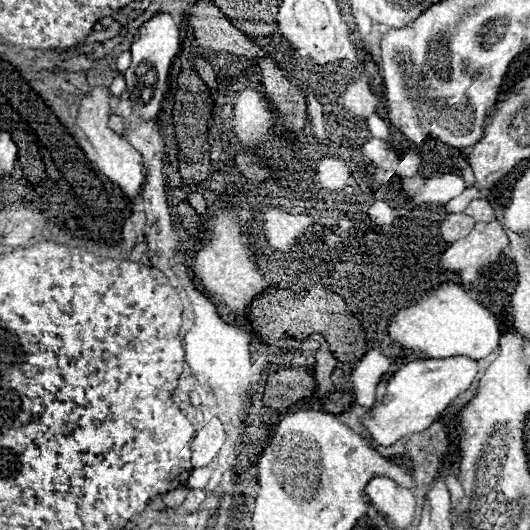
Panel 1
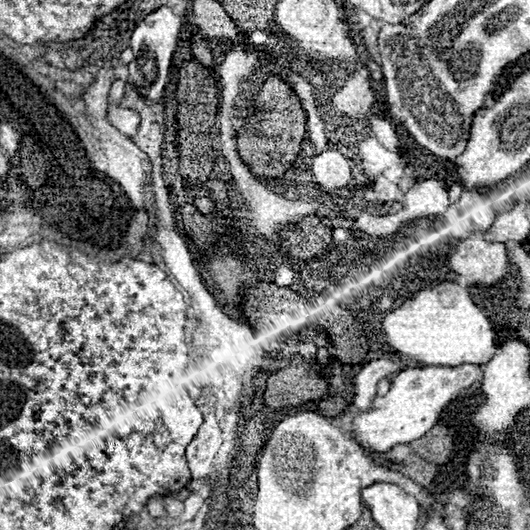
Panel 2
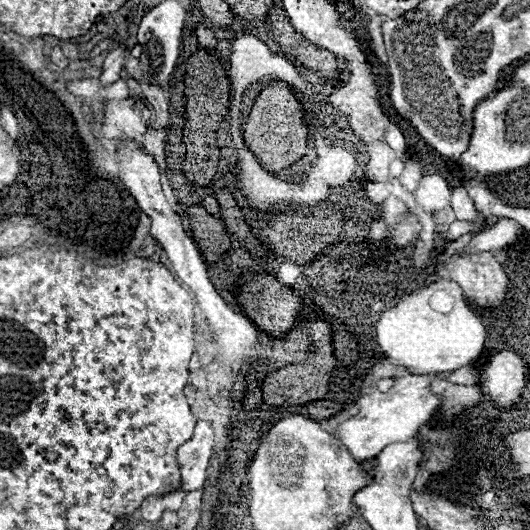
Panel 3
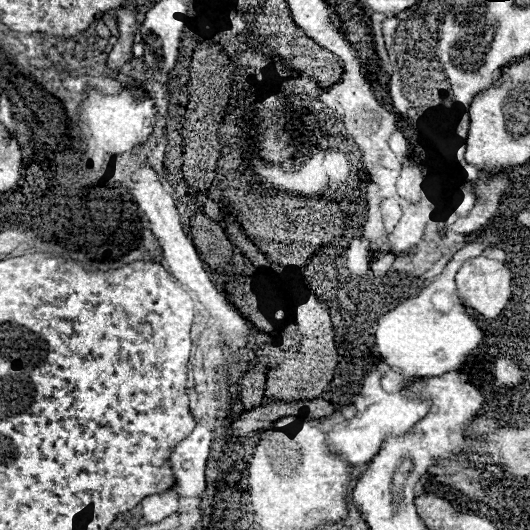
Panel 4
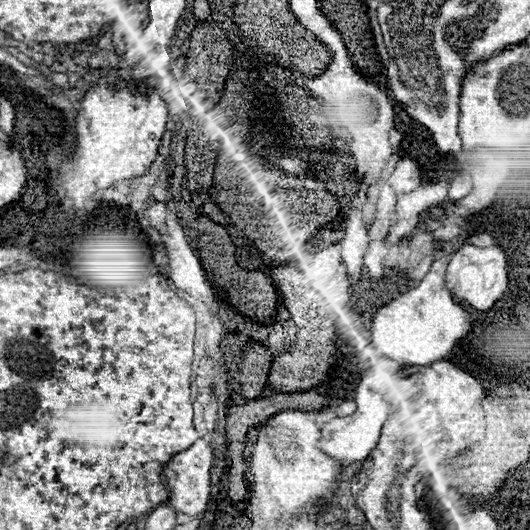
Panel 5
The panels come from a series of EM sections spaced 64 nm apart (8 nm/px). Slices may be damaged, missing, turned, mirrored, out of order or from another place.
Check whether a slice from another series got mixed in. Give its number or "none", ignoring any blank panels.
none

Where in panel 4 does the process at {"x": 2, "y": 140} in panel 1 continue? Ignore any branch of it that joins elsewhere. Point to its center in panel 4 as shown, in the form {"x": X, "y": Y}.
{"x": 4, "y": 115}

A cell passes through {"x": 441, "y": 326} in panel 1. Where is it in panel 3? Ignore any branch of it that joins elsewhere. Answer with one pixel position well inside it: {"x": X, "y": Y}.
{"x": 432, "y": 331}

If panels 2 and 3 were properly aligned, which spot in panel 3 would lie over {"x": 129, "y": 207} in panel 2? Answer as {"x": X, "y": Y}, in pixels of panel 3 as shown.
{"x": 134, "y": 204}

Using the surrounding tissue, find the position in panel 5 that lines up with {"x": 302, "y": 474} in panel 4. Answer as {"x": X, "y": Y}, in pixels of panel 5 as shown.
{"x": 302, "y": 469}

